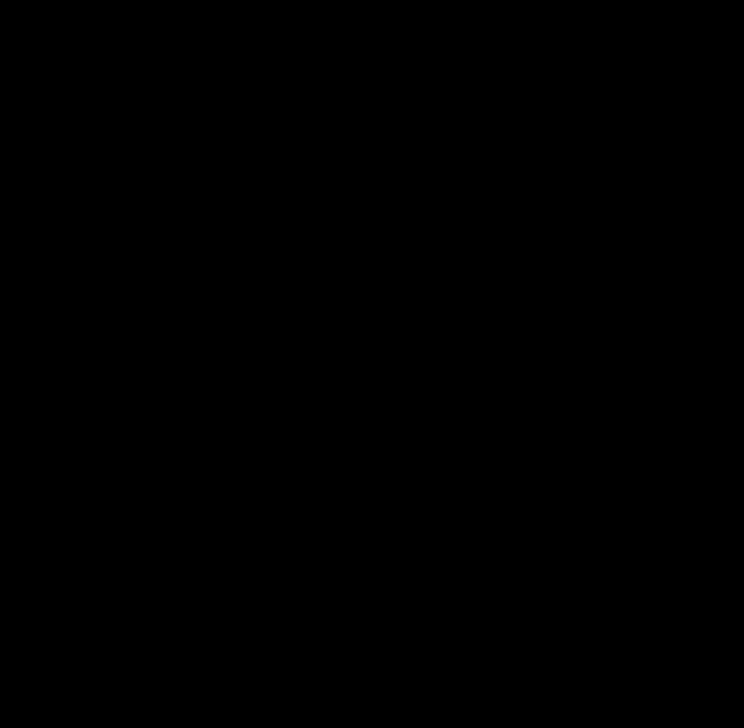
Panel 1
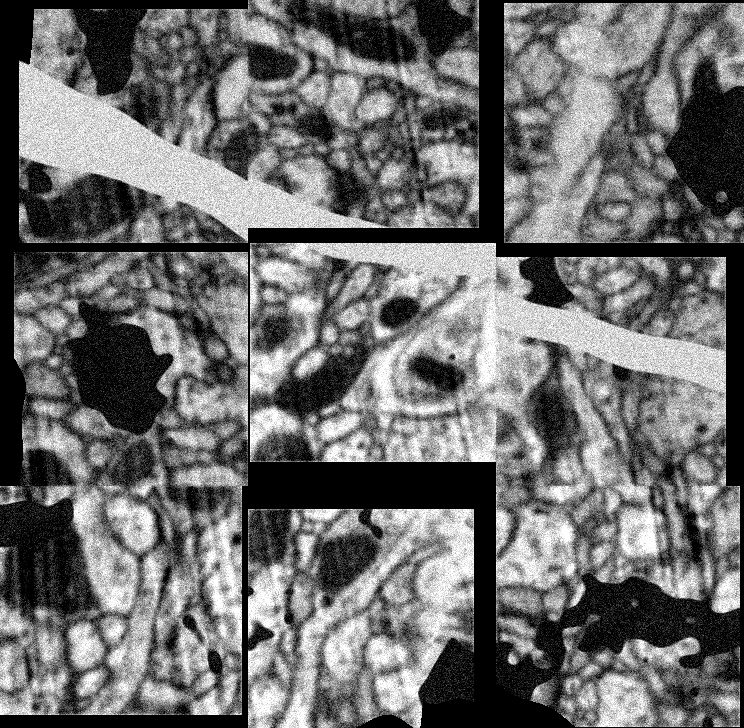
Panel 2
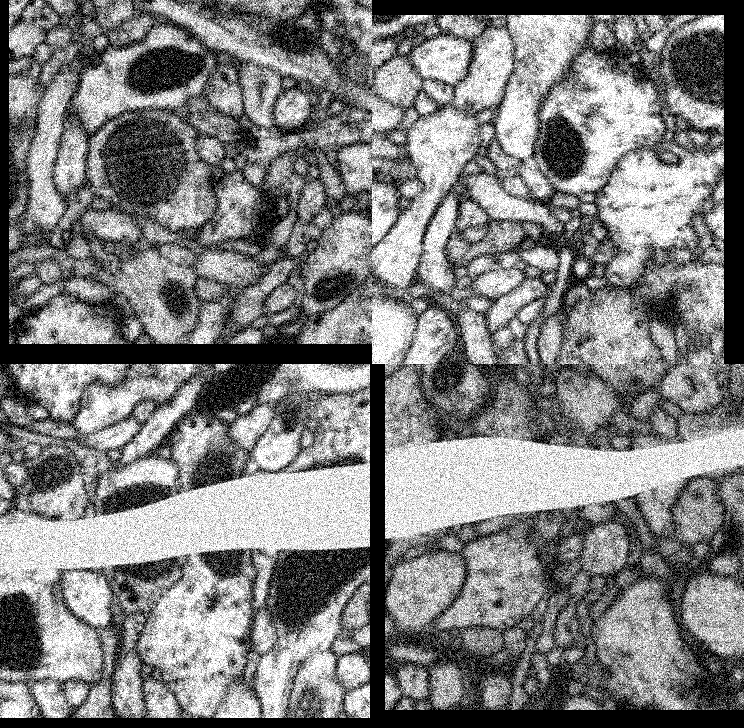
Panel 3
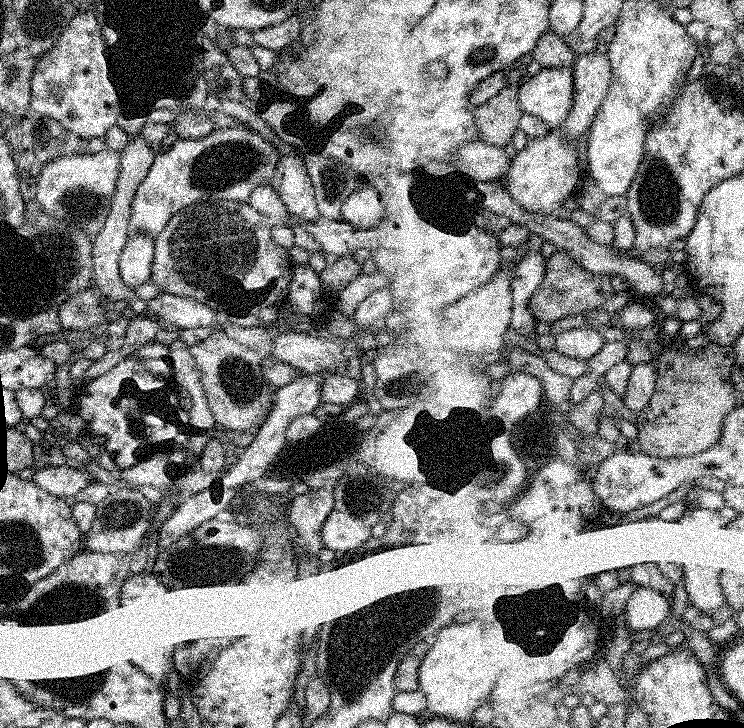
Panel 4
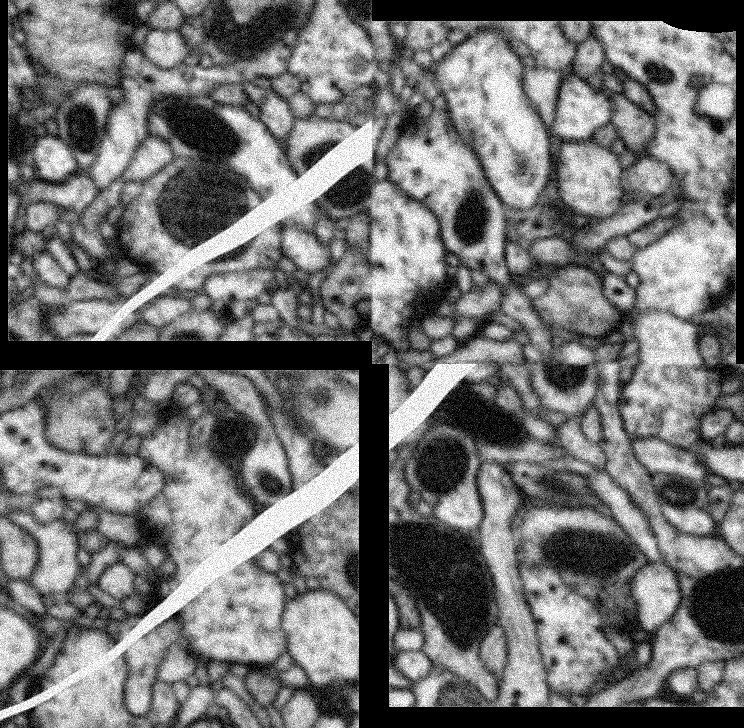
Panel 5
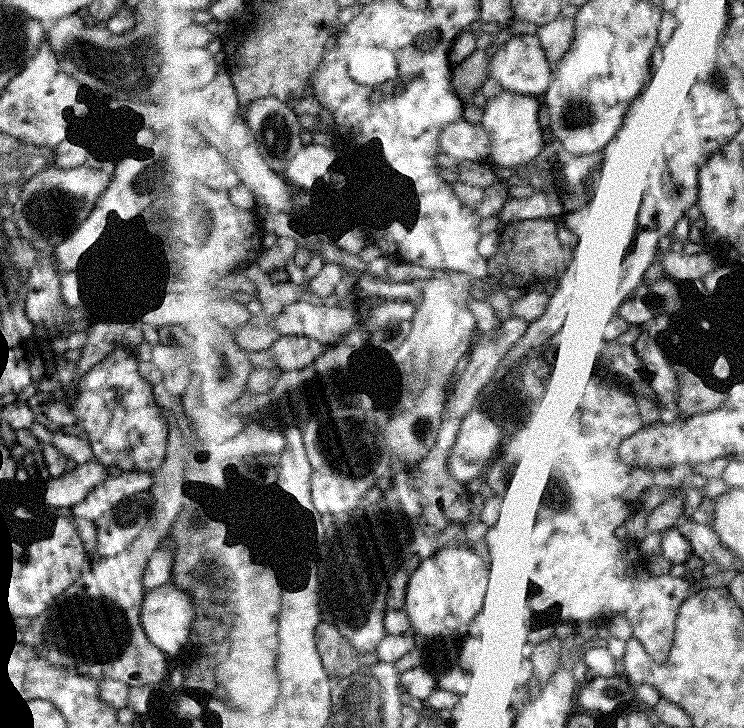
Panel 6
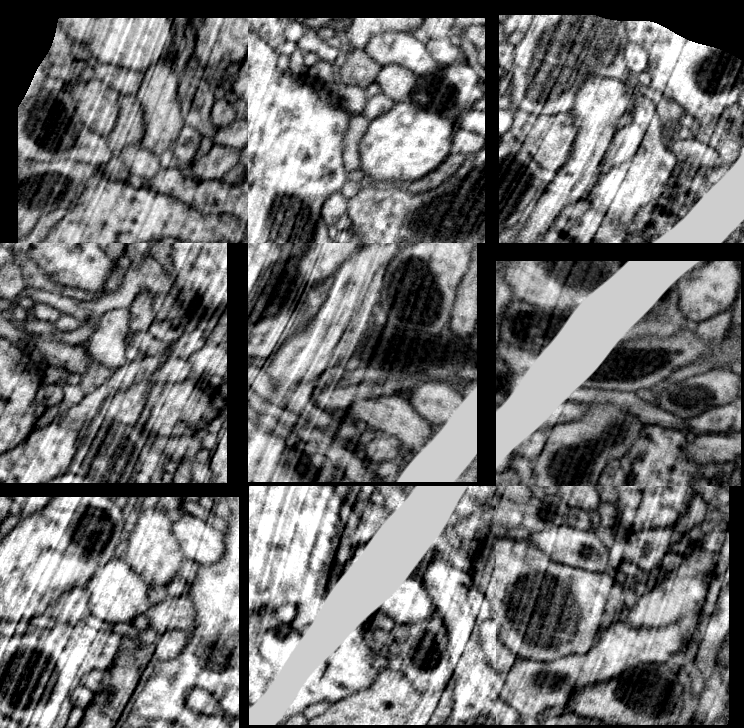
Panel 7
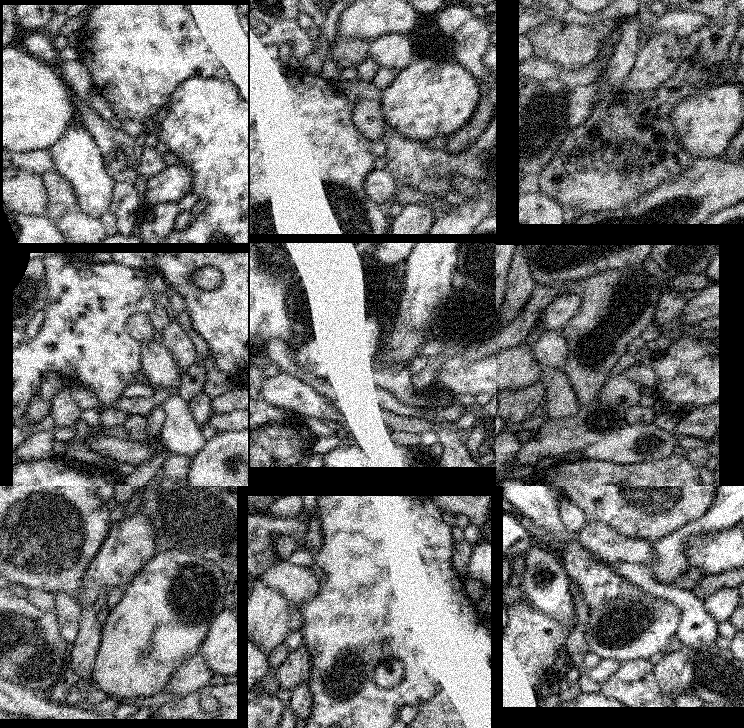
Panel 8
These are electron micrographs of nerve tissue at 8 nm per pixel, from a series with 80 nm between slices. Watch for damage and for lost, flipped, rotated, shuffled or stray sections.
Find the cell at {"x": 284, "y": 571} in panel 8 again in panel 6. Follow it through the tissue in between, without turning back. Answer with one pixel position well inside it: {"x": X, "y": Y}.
{"x": 466, "y": 141}

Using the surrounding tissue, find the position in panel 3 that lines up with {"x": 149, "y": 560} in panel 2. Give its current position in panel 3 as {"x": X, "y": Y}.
{"x": 101, "y": 628}

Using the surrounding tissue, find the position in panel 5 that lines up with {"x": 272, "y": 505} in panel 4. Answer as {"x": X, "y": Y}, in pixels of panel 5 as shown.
{"x": 535, "y": 483}

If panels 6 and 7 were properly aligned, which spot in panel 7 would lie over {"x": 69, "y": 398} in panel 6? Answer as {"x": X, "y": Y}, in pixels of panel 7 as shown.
{"x": 701, "y": 507}

